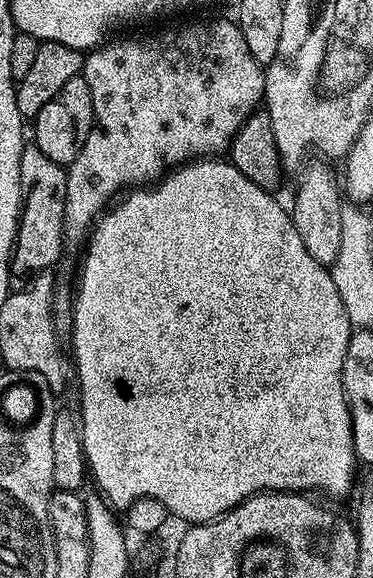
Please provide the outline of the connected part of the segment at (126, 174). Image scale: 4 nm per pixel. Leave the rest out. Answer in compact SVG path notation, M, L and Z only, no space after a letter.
M235 20L228 21L204 21L201 25L184 25L177 33L160 33L157 37L128 37L125 41L109 40L107 43L91 50L84 58L82 75L90 87L90 99L92 100L92 130L82 143L82 151L67 166L66 172L66 211L64 212L64 235L69 242L83 242L89 236L90 230L97 217L105 208L113 204L117 195L131 190L133 187L144 187L149 183L155 183L165 173L203 158L205 155L220 155L229 148L233 137L244 126L246 119L261 108L264 101L264 69L261 62L255 61L250 55L250 47L246 47L246 39L242 39L240 26Z

